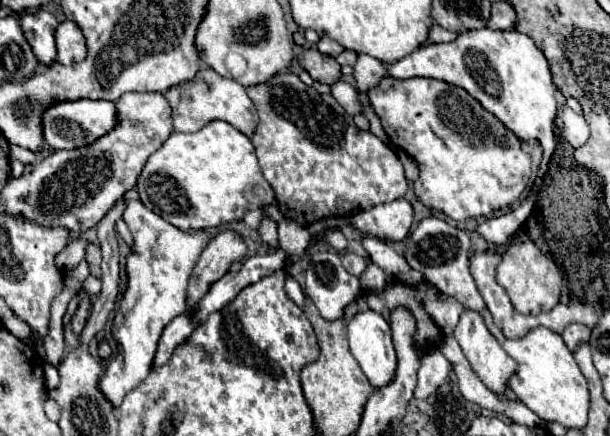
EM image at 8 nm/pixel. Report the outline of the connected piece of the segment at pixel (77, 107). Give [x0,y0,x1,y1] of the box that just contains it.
[42,100,118,150]

